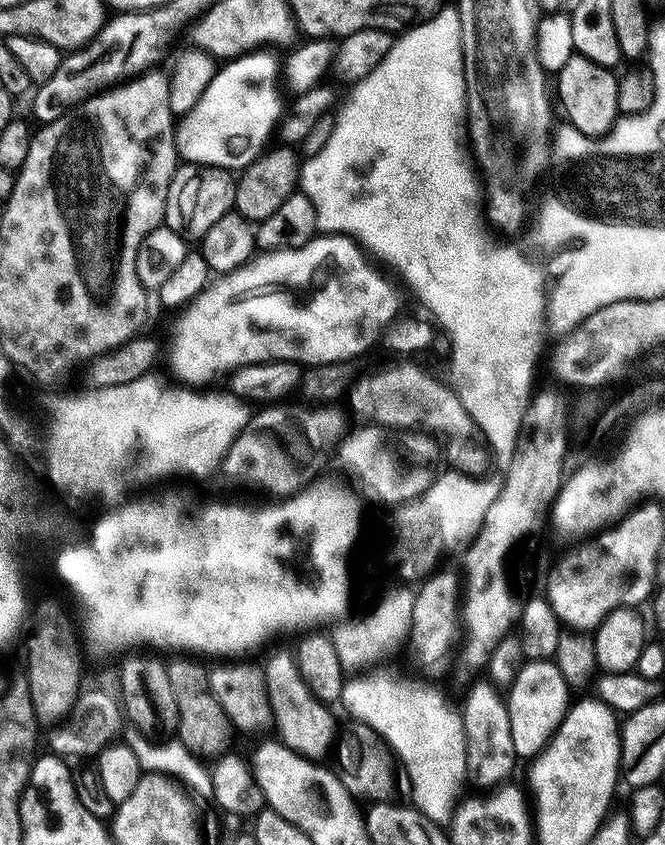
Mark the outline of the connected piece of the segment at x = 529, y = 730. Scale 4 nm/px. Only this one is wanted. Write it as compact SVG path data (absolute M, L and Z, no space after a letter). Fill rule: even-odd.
M529 659L521 664L519 672L512 679L506 692L510 714L510 735L514 737L517 757L535 758L551 742L552 735L560 729L560 723L564 721L564 716L570 707L568 691L570 691L568 679L560 673L560 667L551 659Z

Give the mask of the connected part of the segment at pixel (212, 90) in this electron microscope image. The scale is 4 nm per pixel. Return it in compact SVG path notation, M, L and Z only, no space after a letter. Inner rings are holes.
M257 50L227 61L197 104L182 116L176 128L176 151L187 163L243 170L269 147L272 127L281 123L285 109L280 101L282 64L268 52Z

